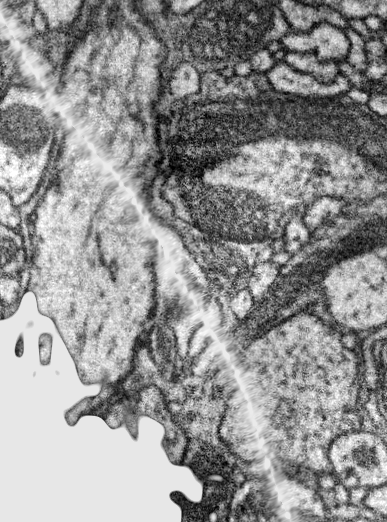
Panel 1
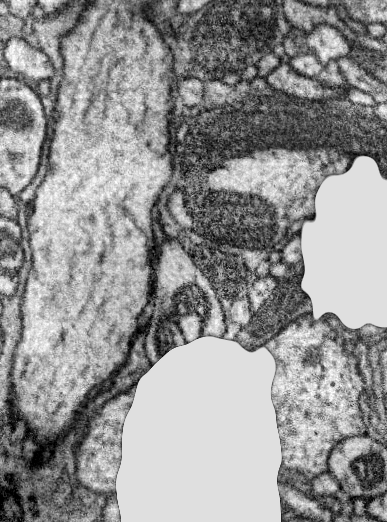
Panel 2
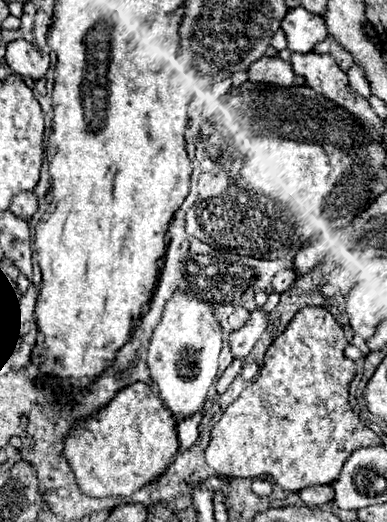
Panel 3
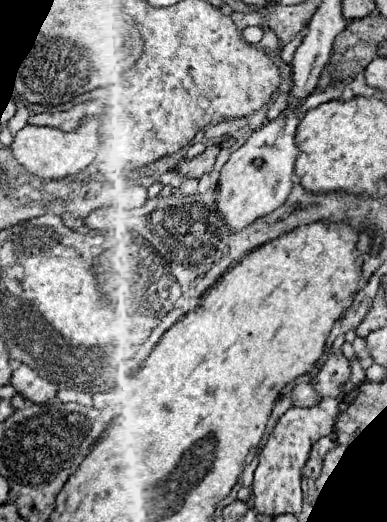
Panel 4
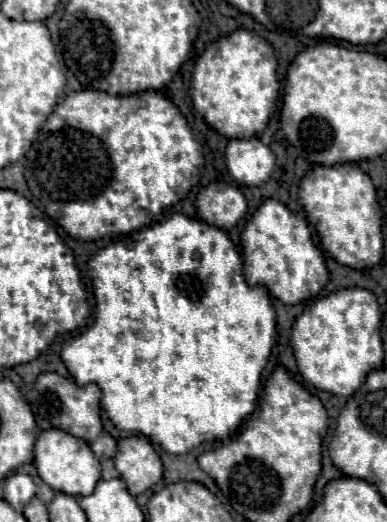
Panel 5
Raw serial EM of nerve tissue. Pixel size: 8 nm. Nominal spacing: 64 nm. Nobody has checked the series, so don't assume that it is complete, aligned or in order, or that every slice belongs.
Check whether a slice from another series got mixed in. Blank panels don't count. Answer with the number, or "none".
5

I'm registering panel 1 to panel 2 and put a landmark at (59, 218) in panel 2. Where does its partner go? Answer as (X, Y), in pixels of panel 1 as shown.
(62, 224)

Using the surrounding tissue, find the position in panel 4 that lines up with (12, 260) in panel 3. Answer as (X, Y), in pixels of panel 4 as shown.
(350, 355)

